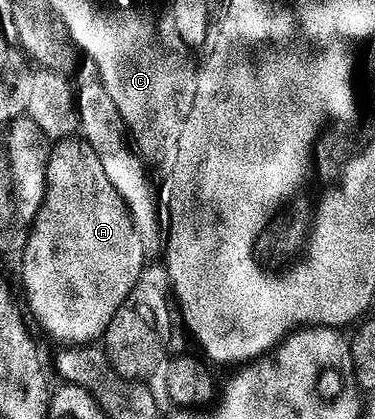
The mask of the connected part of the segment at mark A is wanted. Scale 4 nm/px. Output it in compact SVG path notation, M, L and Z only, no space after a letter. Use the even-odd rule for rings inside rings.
M80 136L71 138L61 138L52 147L52 155L48 161L47 168L47 192L44 194L44 202L40 206L39 213L32 225L32 231L28 234L28 243L24 245L20 262L20 276L24 280L24 288L28 296L28 306L32 309L33 314L38 318L39 324L47 328L52 335L66 344L92 344L97 340L103 339L104 329L110 324L114 312L118 312L118 304L130 296L130 288L141 281L140 272L144 268L146 255L142 248L142 240L138 240L138 232L134 230L134 220L119 192L110 184L105 170L102 168L102 160L98 160L98 152L90 148L90 144Z

